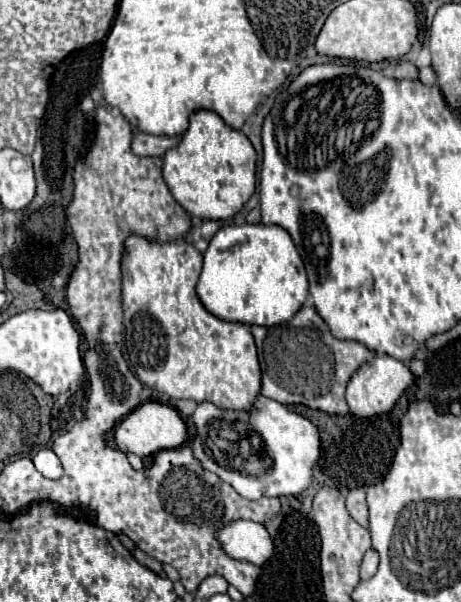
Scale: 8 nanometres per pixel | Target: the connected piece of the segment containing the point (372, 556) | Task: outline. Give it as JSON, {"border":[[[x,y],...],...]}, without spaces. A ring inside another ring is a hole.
{"border":[[[370,549],[365,553],[360,565],[360,578],[371,579],[377,573],[377,567],[379,567],[379,555],[374,549]]]}

